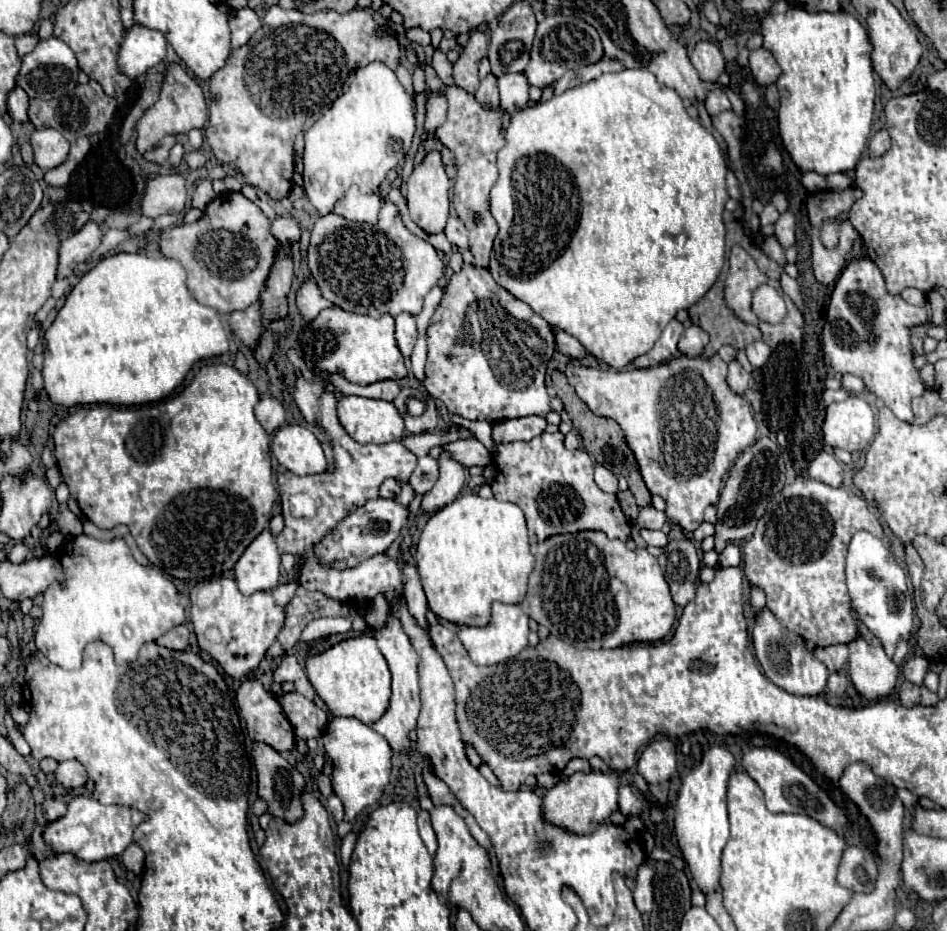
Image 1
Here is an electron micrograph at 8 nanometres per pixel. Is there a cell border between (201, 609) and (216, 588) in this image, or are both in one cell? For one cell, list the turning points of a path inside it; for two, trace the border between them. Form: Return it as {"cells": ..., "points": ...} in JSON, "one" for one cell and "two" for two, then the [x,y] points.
{"cells":"one","points":[[209,600]]}

